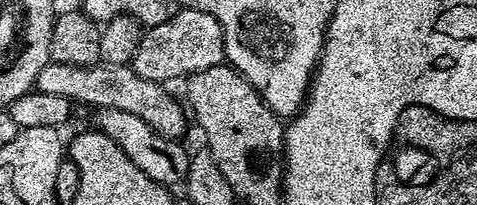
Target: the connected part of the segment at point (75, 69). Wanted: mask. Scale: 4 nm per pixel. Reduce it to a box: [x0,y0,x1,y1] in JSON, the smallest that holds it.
[36,61,188,140]

